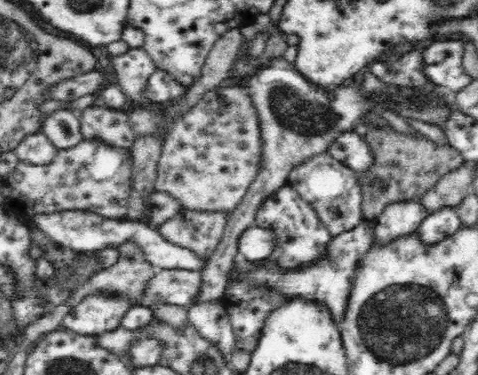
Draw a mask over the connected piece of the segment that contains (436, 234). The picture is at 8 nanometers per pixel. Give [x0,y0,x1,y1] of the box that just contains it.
[416,208,461,245]

